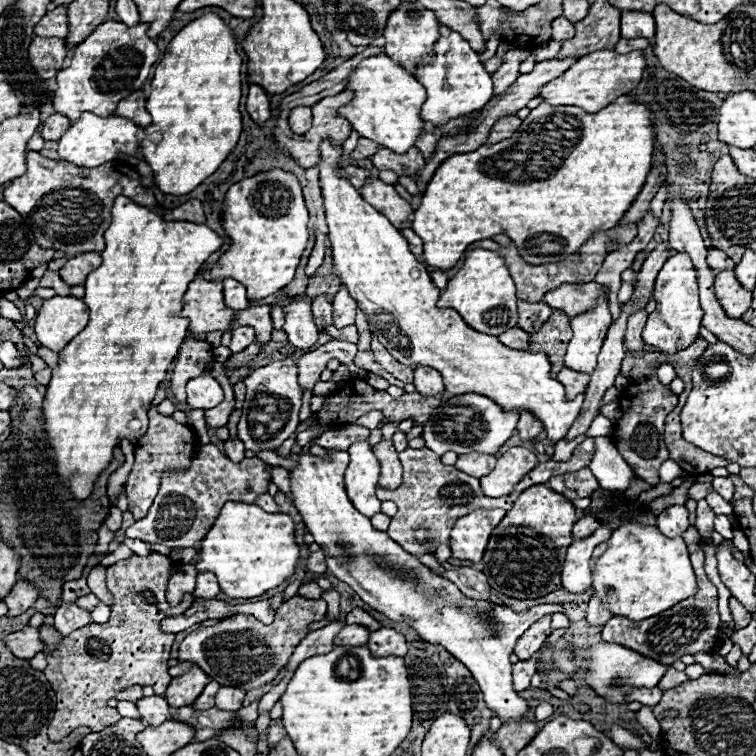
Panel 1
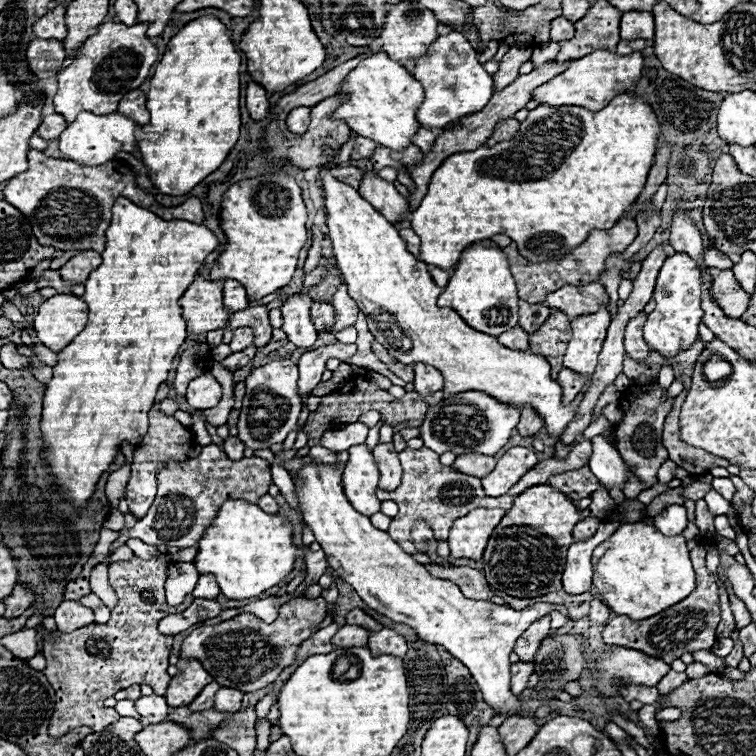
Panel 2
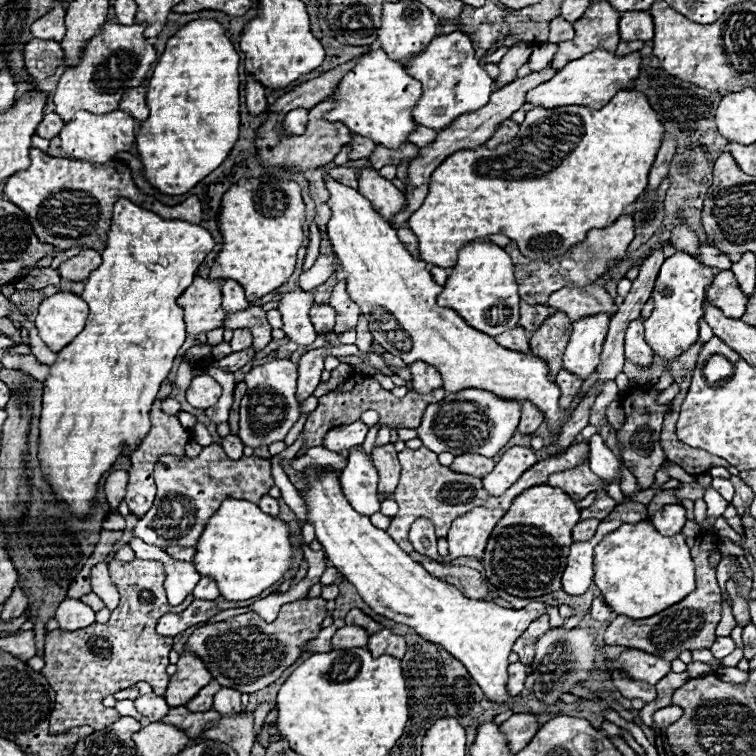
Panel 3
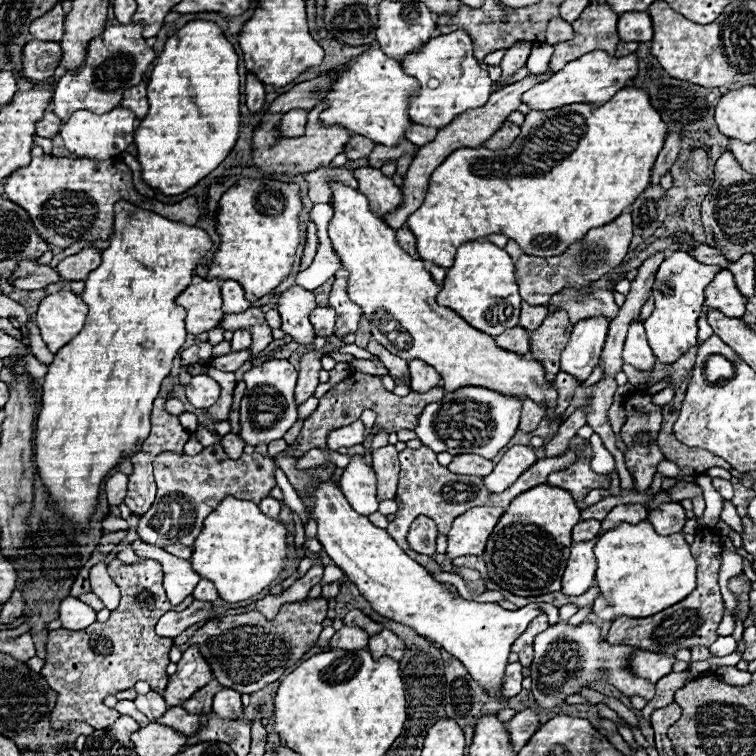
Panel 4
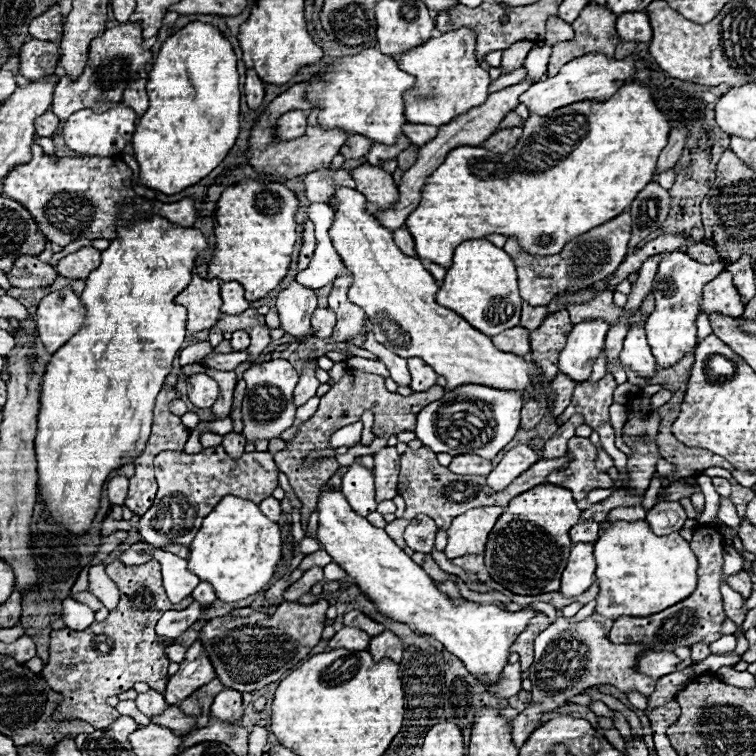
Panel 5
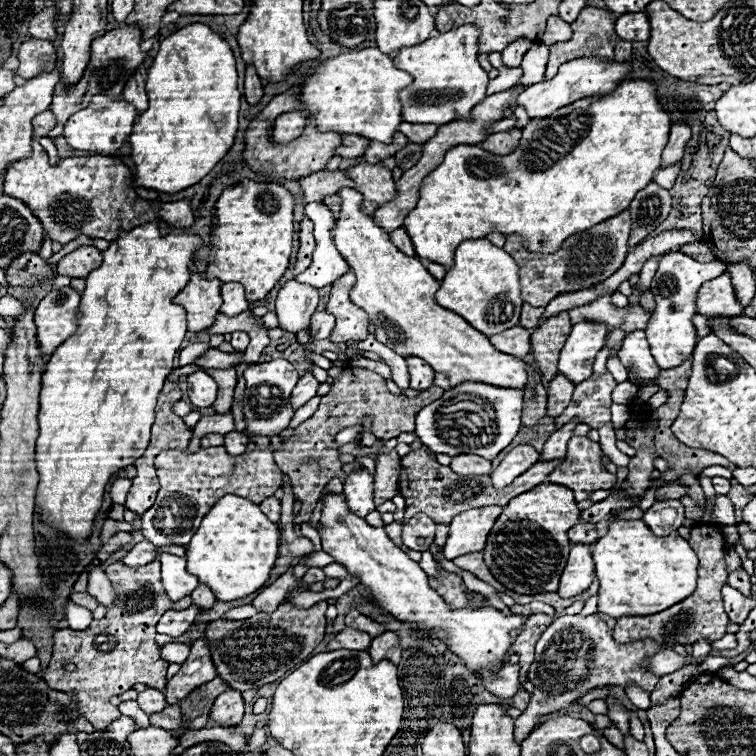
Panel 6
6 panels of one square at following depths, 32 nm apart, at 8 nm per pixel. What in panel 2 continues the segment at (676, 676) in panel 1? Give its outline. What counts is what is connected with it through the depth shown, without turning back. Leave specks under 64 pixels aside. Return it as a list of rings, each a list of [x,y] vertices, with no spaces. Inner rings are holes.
[[[670,670],[660,682],[658,682],[658,688],[661,699],[668,694],[668,690],[672,690],[672,688],[676,688],[676,686],[680,686],[680,684],[684,684],[688,680],[688,676],[684,674],[684,672],[674,672],[674,670]]]

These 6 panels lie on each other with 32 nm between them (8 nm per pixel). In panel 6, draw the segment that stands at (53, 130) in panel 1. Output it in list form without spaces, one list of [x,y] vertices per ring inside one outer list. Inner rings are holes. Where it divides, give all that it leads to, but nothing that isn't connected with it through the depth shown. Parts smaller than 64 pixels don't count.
[[[46,110],[44,114],[38,114],[38,118],[34,118],[34,134],[36,138],[44,138],[50,134],[50,130],[54,130],[56,126],[56,116]]]

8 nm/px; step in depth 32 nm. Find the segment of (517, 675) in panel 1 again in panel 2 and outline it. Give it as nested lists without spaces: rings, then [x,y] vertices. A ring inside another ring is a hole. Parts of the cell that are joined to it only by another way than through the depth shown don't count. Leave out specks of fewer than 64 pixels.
[[[534,660],[532,662],[516,662],[510,668],[512,672],[512,690],[520,694],[528,686],[528,678],[534,674]]]

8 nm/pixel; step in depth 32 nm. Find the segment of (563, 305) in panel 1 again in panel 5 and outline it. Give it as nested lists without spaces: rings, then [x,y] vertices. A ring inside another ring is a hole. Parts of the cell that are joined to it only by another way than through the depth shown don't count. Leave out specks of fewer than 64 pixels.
[[[610,290],[596,292],[596,296],[592,300],[582,302],[582,304],[568,304],[566,310],[570,312],[572,324],[582,322],[582,320],[594,320],[594,318],[602,318],[602,320],[614,324],[622,314],[622,308],[618,308],[614,304]]]

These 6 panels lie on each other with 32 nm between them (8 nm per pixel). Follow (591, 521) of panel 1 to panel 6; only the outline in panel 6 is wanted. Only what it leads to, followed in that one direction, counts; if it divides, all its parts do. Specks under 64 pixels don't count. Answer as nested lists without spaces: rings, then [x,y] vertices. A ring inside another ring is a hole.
[[[580,522],[576,524],[574,528],[568,530],[568,536],[570,536],[570,542],[586,542],[586,544],[594,544],[598,540],[598,534],[596,534],[596,524],[592,522]]]

